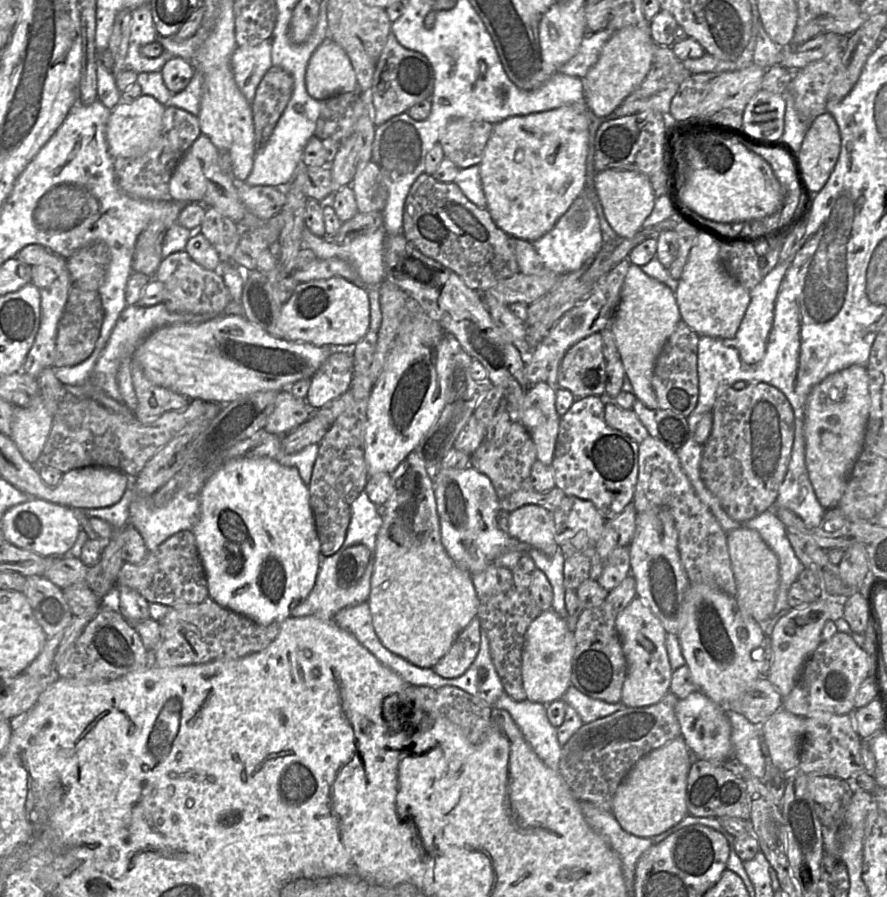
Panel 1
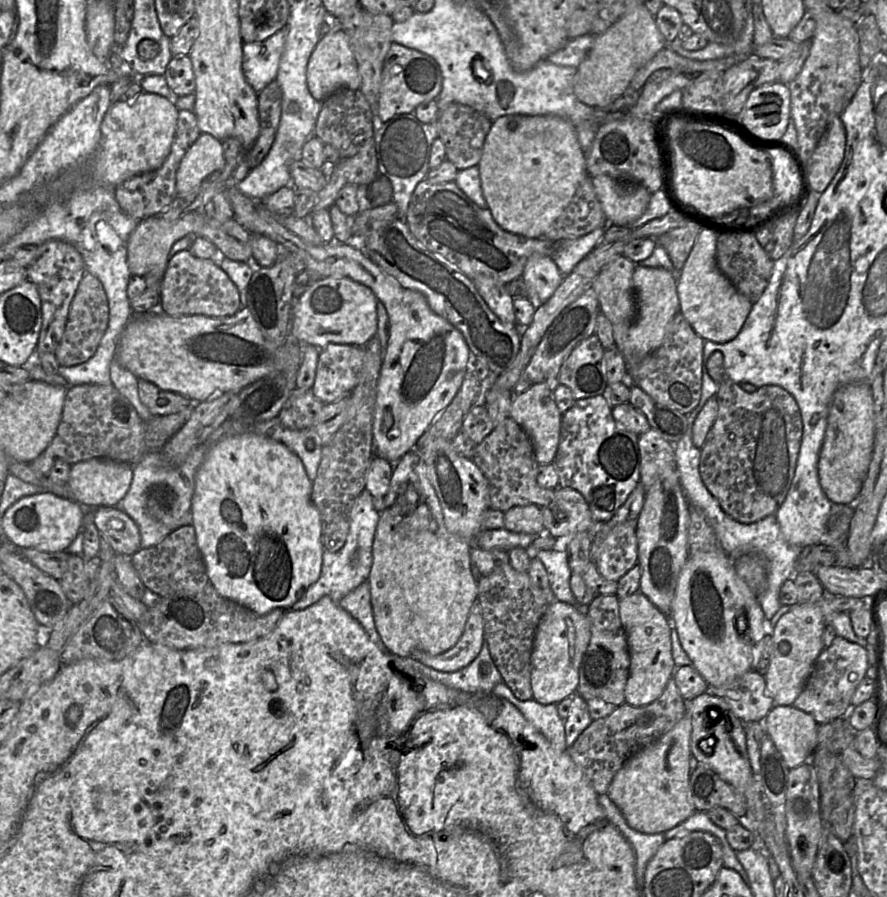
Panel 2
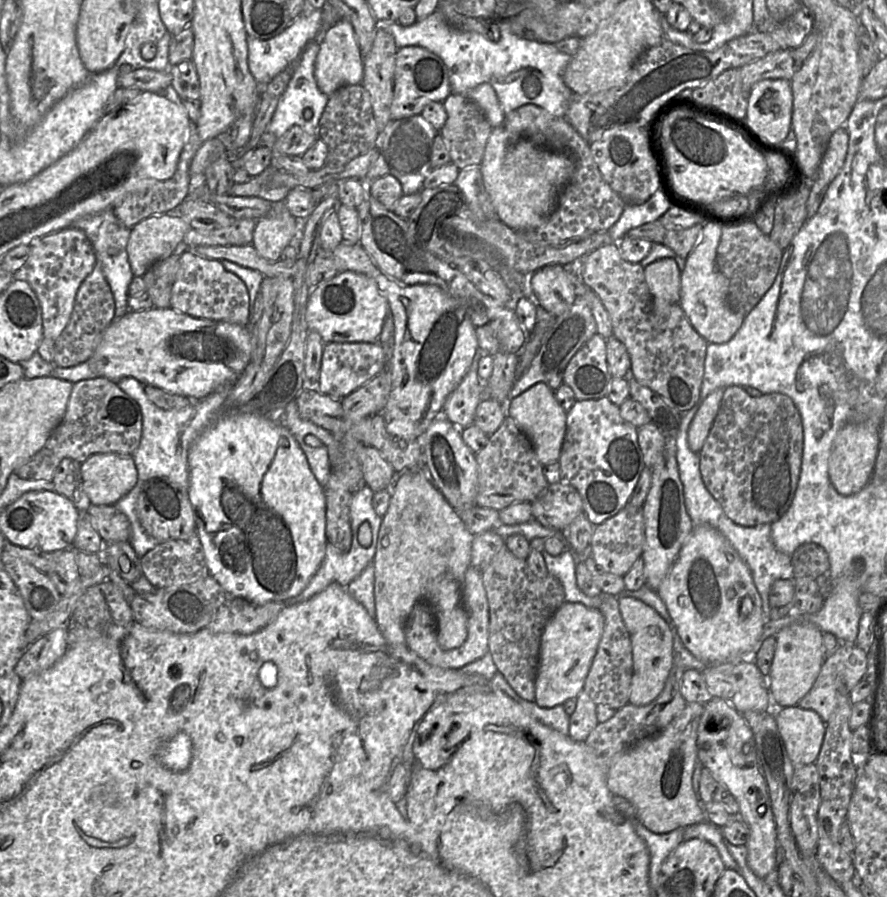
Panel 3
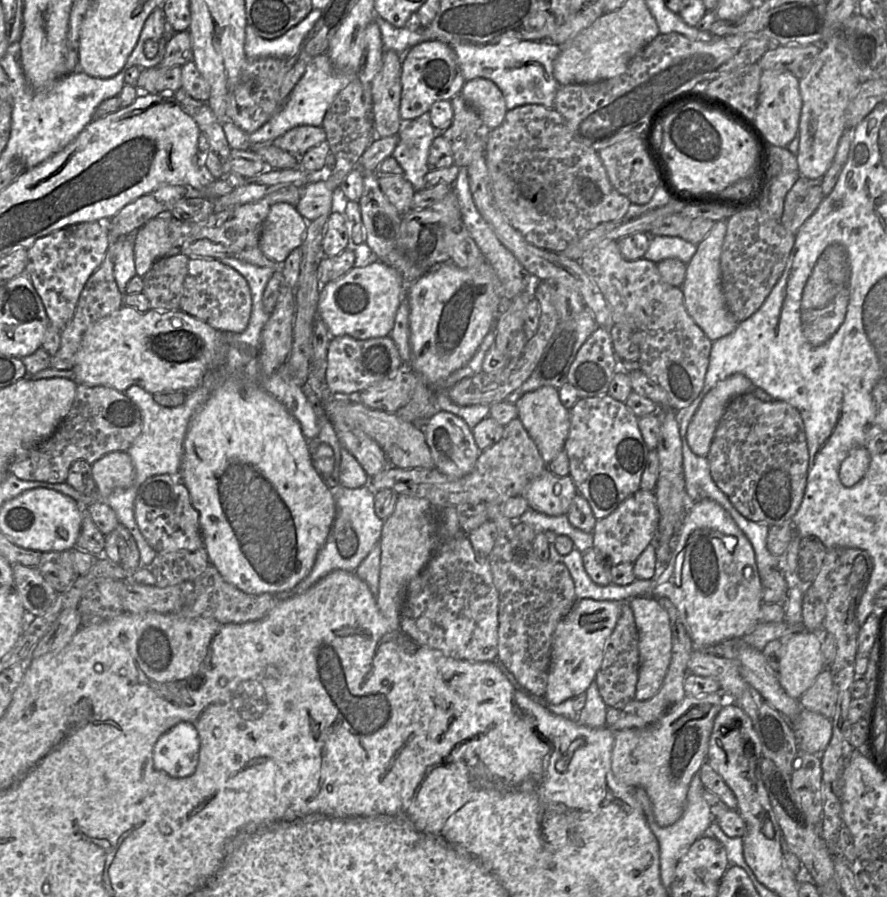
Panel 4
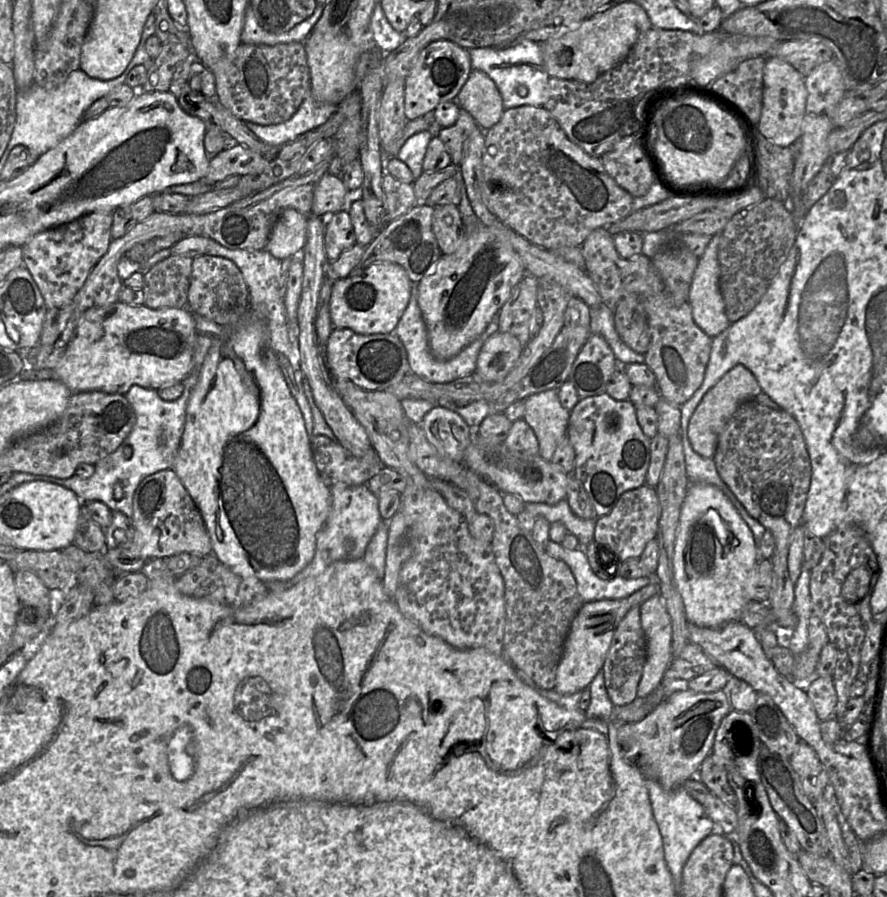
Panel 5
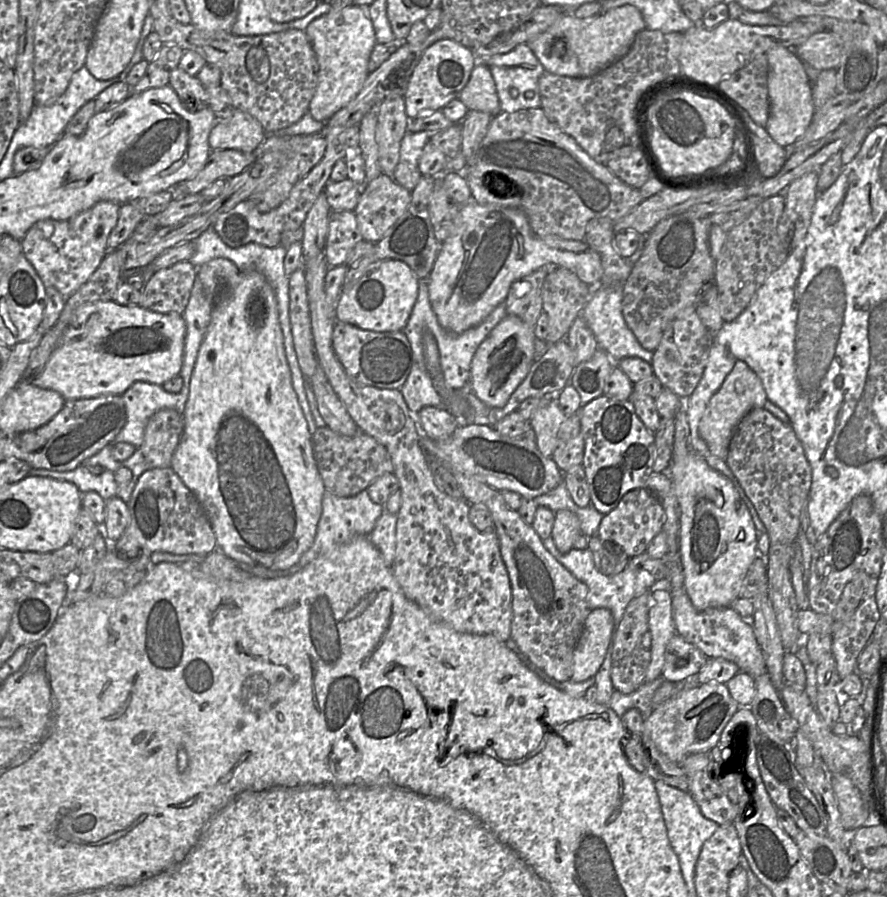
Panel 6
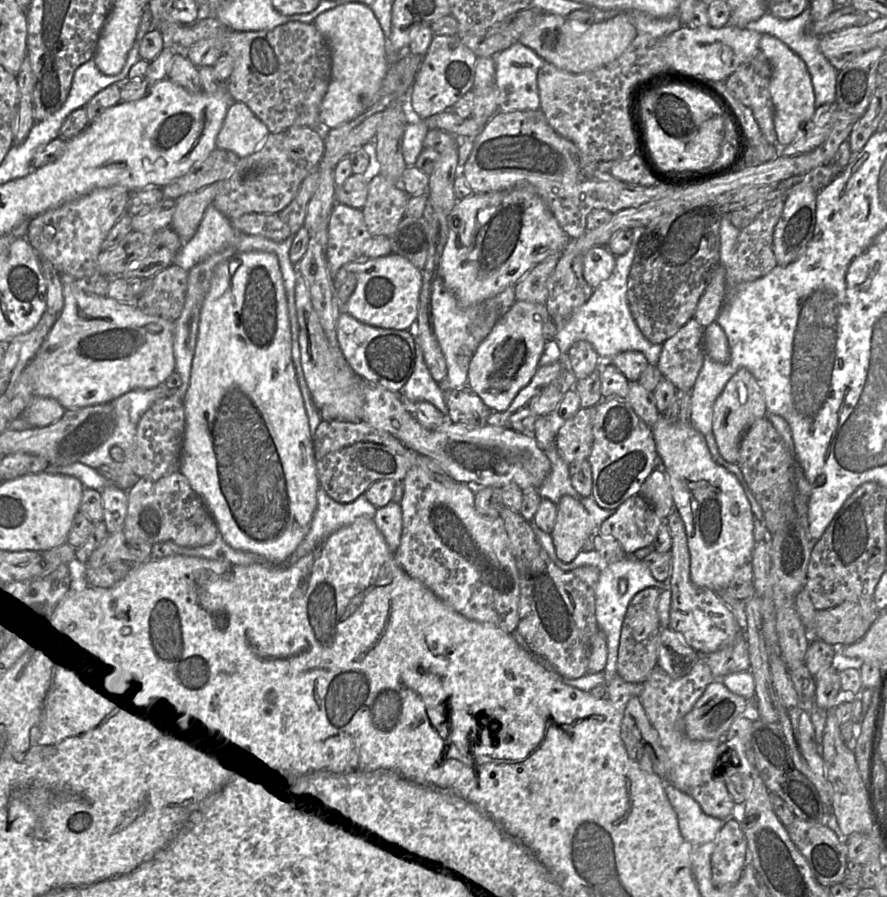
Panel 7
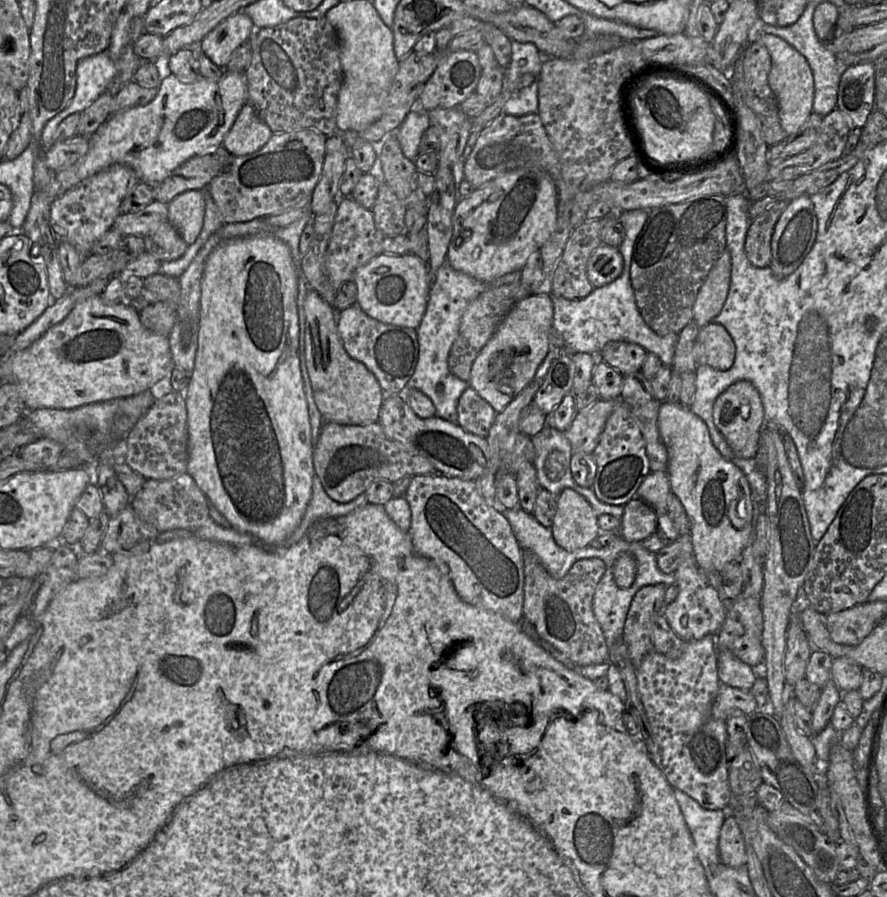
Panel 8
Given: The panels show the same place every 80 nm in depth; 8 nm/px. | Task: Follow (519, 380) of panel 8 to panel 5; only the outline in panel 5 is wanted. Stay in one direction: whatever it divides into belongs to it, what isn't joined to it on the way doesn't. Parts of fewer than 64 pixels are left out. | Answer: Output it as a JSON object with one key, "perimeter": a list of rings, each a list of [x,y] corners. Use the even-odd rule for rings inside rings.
{"perimeter":[[[495,332],[479,351],[475,374],[488,382],[499,382],[505,378],[517,362],[523,346],[509,334]]]}

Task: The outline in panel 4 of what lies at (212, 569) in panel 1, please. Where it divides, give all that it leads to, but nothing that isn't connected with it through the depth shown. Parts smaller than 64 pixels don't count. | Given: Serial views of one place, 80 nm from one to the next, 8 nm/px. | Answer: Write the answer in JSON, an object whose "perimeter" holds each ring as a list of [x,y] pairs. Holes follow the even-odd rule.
{"perimeter":[[[239,374],[224,375],[216,383],[207,398],[195,410],[184,438],[179,479],[187,487],[191,502],[199,514],[199,522],[209,562],[222,577],[240,590],[249,594],[280,593],[292,589],[312,570],[317,555],[323,547],[336,514],[333,493],[313,466],[308,441],[298,420],[285,405],[264,390],[256,379]]]}

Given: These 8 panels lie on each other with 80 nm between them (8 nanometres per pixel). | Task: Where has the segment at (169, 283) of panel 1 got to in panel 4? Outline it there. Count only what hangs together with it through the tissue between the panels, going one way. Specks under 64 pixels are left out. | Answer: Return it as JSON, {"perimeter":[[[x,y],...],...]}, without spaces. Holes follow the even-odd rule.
{"perimeter":[[[191,257],[179,310],[222,333],[241,333],[247,328],[251,316],[251,292],[245,278],[233,268],[211,257]]]}

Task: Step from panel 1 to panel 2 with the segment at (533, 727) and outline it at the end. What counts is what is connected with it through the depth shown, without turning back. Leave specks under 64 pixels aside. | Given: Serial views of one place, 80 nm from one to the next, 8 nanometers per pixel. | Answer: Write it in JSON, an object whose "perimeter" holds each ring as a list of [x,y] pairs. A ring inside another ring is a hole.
{"perimeter":[[[499,683],[492,691],[494,695],[511,702],[523,716],[551,743],[559,752],[567,750],[565,739],[565,721],[558,715],[557,704],[541,704],[534,700],[522,701],[518,699],[510,688]]]}

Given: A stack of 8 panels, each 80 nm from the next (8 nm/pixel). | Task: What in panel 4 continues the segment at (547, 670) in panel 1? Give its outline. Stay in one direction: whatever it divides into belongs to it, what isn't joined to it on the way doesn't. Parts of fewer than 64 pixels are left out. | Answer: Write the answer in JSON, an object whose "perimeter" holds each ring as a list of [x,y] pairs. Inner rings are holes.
{"perimeter":[[[579,599],[558,623],[553,633],[548,684],[544,695],[550,704],[561,704],[586,693],[595,681],[603,660],[606,641],[617,624],[622,604],[623,601]]]}

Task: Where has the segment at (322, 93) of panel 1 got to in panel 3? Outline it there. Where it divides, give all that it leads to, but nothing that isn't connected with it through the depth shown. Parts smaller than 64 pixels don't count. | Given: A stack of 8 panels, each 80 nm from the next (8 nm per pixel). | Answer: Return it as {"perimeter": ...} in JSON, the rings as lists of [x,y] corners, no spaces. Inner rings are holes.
{"perimeter":[[[340,20],[322,36],[315,60],[314,77],[320,91],[328,96],[344,86],[362,84],[363,57],[350,22]]]}

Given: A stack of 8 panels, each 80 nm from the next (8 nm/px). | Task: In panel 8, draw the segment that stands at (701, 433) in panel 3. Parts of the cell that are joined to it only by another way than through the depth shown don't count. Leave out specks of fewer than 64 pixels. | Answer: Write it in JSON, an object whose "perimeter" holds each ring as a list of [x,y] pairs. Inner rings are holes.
{"perimeter":[[[747,380],[730,385],[715,401],[713,421],[734,455],[738,458],[753,458],[758,450],[758,437],[764,426],[764,407],[760,393]]]}

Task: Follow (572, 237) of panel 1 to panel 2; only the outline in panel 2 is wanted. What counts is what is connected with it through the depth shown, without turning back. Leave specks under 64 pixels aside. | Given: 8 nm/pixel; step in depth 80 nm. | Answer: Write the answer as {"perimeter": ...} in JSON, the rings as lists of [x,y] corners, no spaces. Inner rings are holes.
{"perimeter":[[[596,228],[579,238],[559,241],[551,258],[565,276],[600,243],[604,234],[605,229]]]}

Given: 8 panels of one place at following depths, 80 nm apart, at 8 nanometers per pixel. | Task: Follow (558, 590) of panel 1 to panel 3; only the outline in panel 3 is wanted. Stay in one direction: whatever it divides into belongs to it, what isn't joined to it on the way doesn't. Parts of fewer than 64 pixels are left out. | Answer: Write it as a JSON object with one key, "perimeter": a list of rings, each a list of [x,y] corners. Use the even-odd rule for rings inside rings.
{"perimeter":[[[566,548],[559,555],[552,555],[542,551],[549,575],[557,578],[564,587],[565,601],[577,602],[590,608],[598,609],[601,603],[600,595],[588,597],[577,586],[576,566],[578,558],[572,550]]]}

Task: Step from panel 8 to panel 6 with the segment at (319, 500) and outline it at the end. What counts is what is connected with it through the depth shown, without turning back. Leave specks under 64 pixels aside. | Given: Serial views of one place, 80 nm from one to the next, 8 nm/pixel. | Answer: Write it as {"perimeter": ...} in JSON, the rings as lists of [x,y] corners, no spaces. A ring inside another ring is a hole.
{"perimeter":[[[367,489],[351,497],[339,497],[326,490],[323,494],[322,513],[318,522],[314,543],[301,557],[299,564],[292,568],[298,571],[335,547],[350,542],[356,536],[369,536],[374,529],[376,521],[382,515],[383,509],[382,505],[371,500]]]}

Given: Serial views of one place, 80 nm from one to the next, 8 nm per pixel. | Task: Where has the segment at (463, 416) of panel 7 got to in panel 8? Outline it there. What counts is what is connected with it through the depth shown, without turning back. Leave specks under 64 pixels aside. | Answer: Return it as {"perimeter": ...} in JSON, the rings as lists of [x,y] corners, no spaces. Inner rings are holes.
{"perimeter":[[[471,386],[457,404],[458,424],[468,432],[487,439],[496,411]]]}

